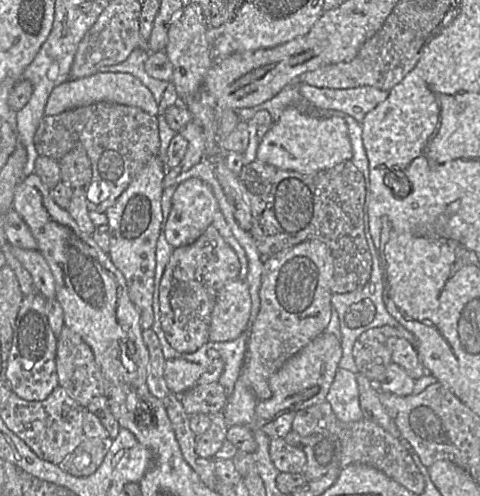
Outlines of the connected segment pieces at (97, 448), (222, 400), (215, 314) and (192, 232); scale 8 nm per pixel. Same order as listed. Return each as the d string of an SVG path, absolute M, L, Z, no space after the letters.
M112 437L84 439L69 456L60 462L59 467L75 477L87 477L93 474L103 462L112 440Z
M219 382L196 384L180 394L179 398L189 415L203 413L212 416L223 411L227 403L227 394Z
M237 278L218 293L211 314L209 341L233 340L245 335L250 323L253 299L247 281Z
M189 178L179 183L171 197L171 208L167 214L162 235L174 248L195 242L213 224L219 204L208 184L198 178Z

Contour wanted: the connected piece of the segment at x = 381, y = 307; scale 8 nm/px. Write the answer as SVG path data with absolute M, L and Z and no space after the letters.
M376 283L368 284L361 290L354 290L339 294L334 293L331 303L340 322L339 338L341 340L343 354L339 367L342 369L352 371L355 374L360 373L353 357L353 346L357 338L369 329L389 325L394 326L398 328L403 338L408 339L409 341L413 340L413 336L407 332L387 310L384 299L381 296L378 296L378 286Z

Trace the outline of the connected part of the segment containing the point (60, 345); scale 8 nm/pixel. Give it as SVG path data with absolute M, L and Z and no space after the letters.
M68 327L57 337L56 369L59 386L86 407L97 396L104 396L105 379L90 346Z

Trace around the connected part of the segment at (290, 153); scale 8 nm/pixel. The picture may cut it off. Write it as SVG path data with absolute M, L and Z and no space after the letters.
M295 107L284 109L279 118L267 127L267 131L259 142L255 161L267 163L283 170L312 174L351 160L353 147L348 127L345 121L337 116L341 115L344 117L344 113L328 109L312 112L304 113Z

